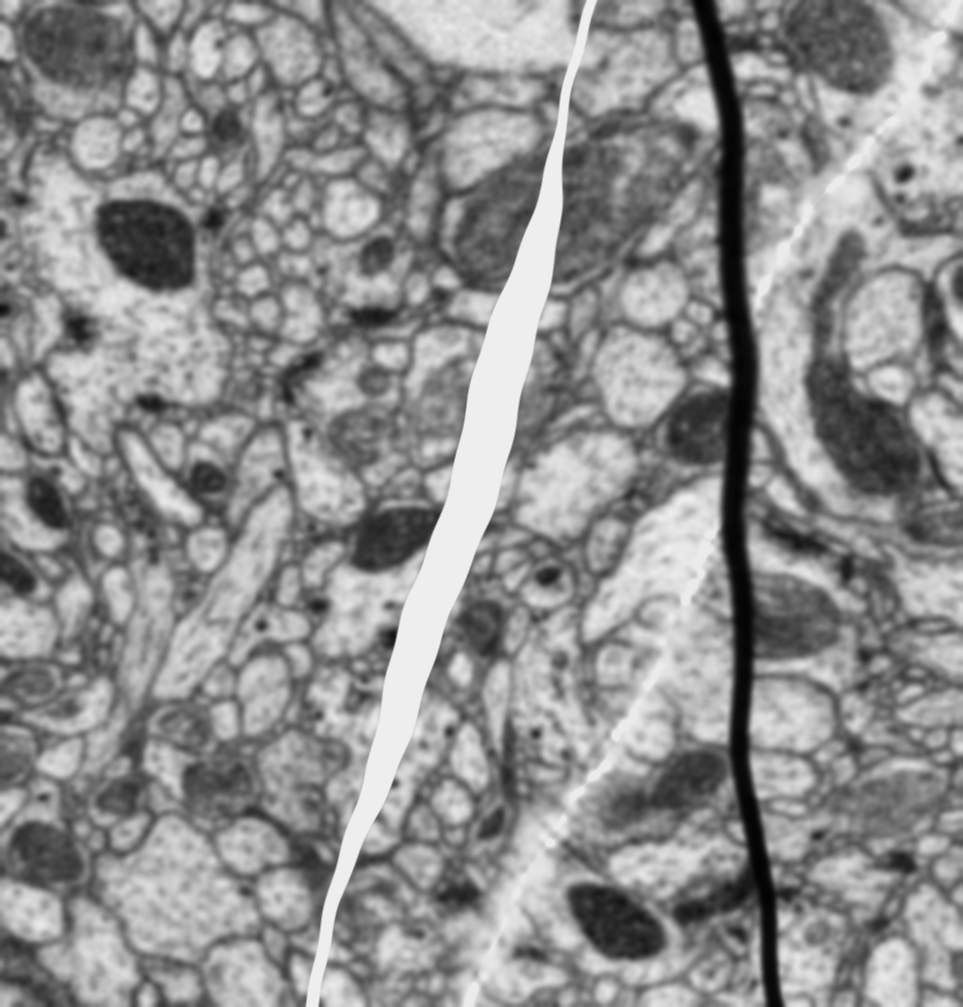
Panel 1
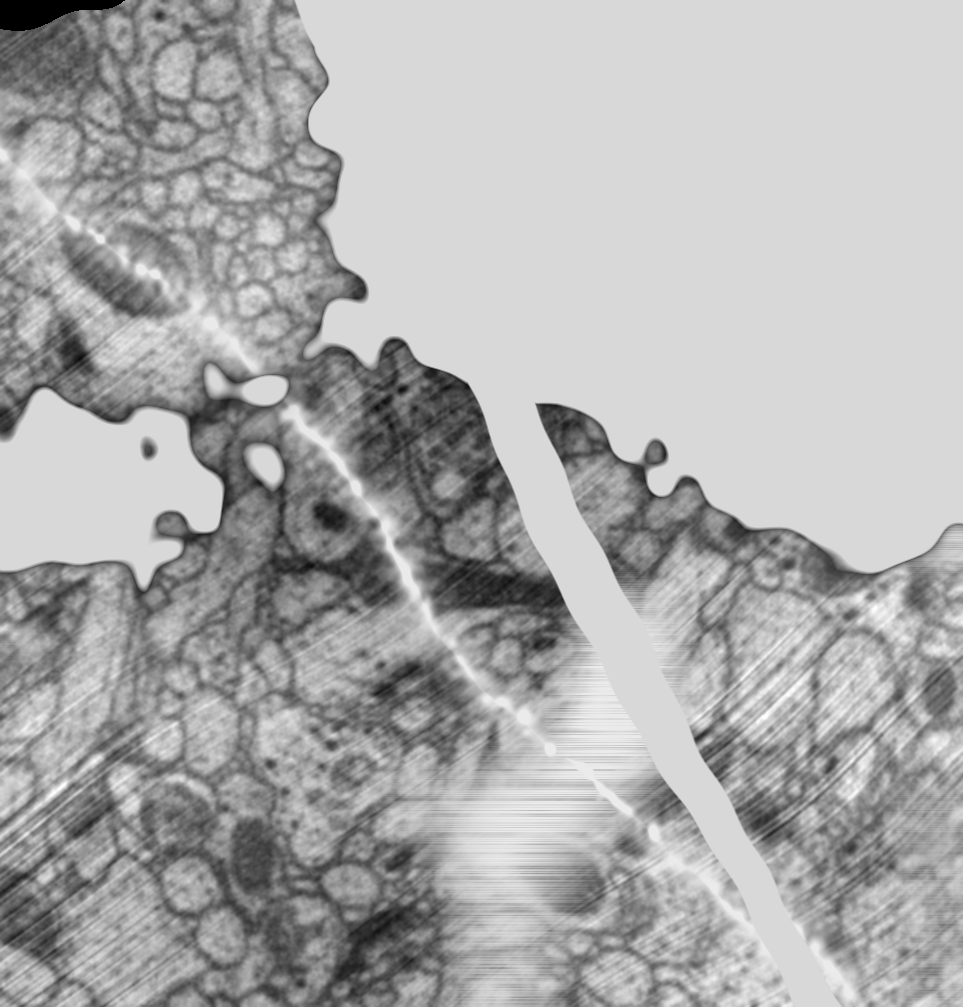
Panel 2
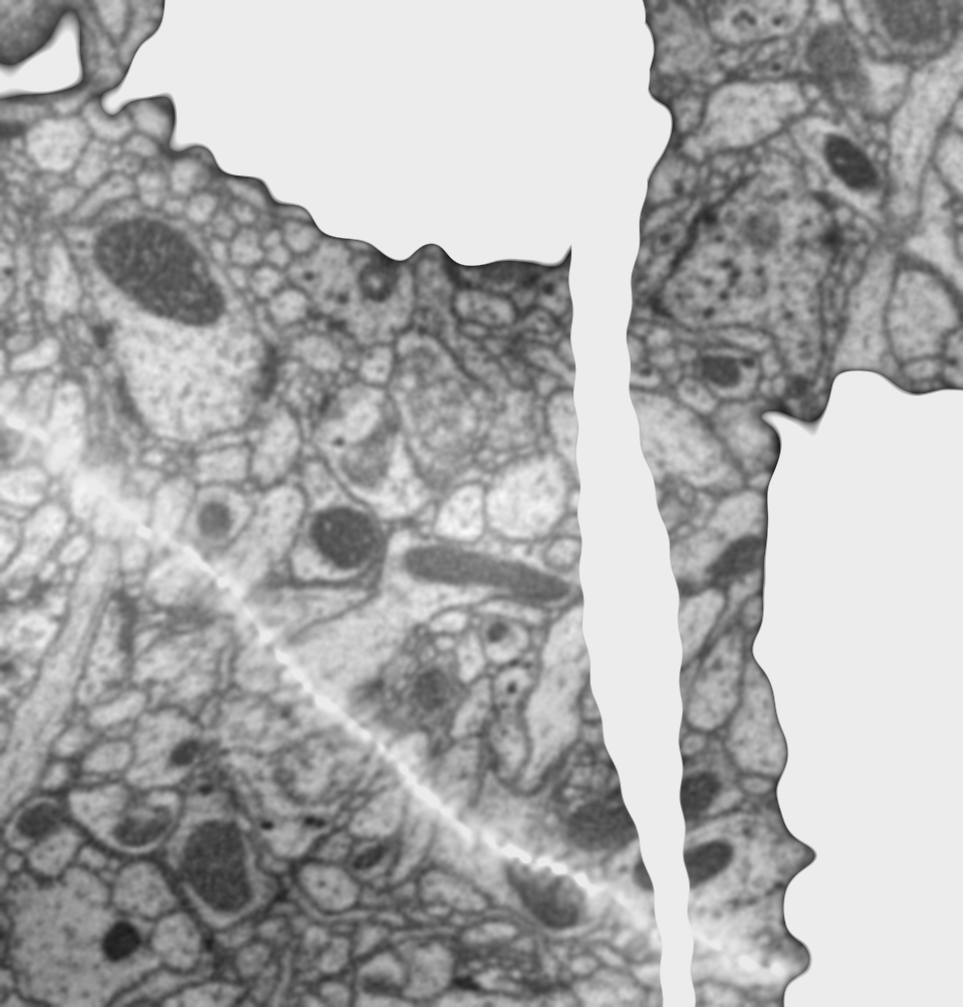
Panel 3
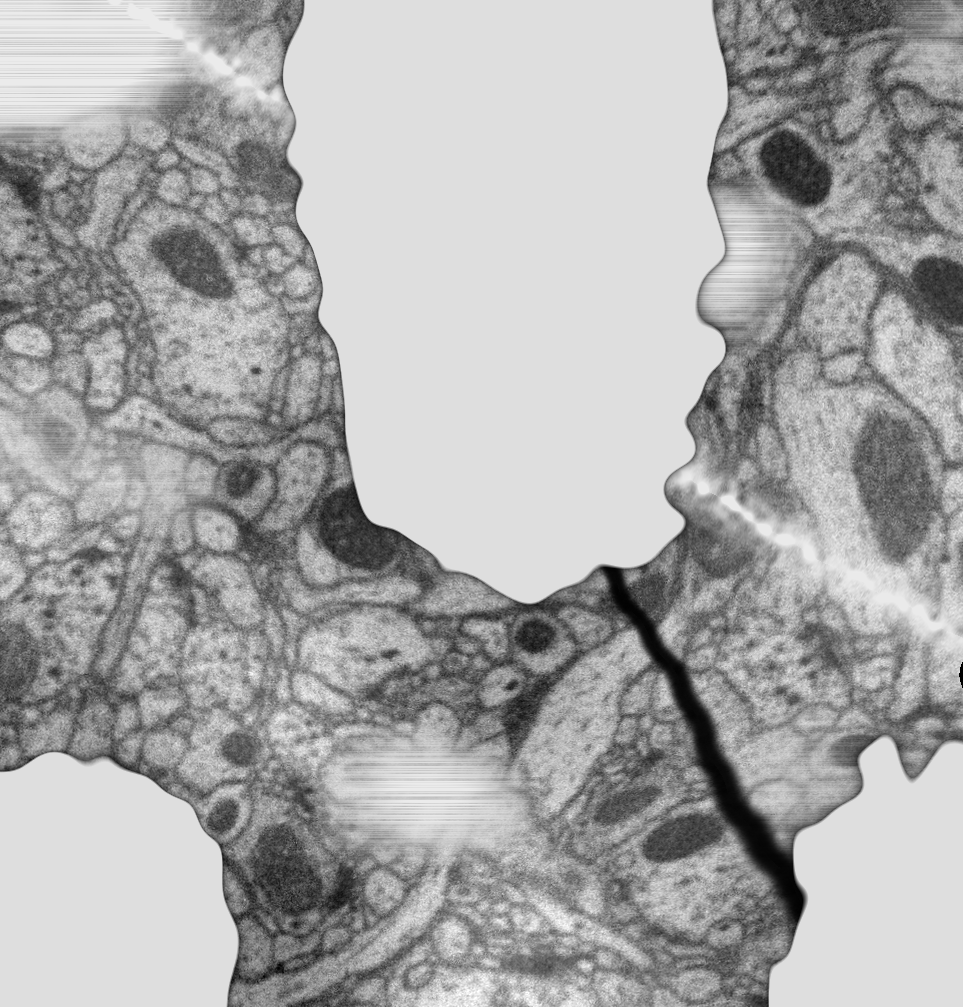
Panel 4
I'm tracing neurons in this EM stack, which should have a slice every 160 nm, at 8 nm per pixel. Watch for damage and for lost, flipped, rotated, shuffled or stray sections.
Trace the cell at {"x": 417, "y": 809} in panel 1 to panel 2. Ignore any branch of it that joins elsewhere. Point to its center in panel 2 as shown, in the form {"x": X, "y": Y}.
{"x": 356, "y": 848}

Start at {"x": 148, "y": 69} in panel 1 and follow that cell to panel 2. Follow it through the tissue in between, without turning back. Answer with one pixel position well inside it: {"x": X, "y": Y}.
{"x": 99, "y": 104}

